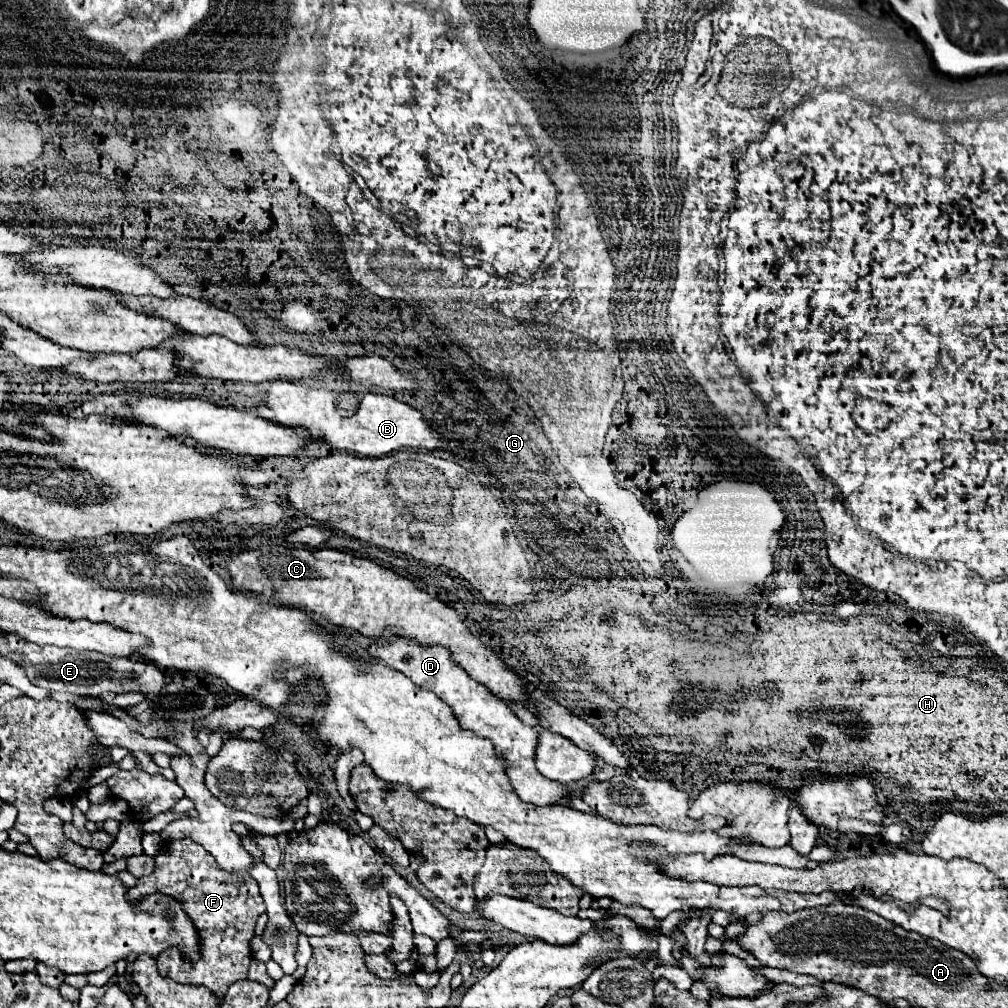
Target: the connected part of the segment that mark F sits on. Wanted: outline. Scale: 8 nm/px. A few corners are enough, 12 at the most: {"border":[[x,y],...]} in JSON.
{"border":[[190,838],[164,842],[130,900],[166,892],[200,930],[202,960],[158,972],[224,996],[248,976],[254,880],[218,868]]}

